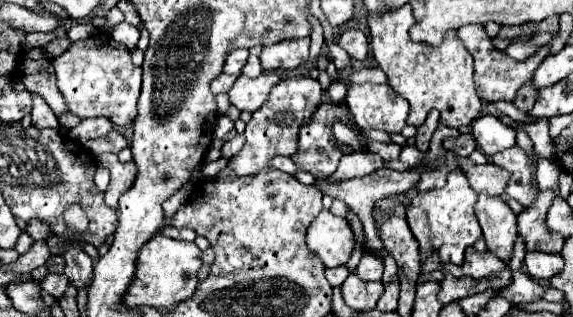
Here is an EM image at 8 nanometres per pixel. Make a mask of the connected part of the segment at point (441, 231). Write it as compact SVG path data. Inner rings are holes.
M452 170L448 174L448 182L444 188L438 188L434 192L426 192L426 196L416 196L406 210L408 226L418 240L420 246L420 258L424 260L432 250L440 252L442 262L454 262L462 264L464 250L468 246L474 246L478 238L482 238L482 230L476 218L476 200L478 194L470 188L466 176L462 170Z

